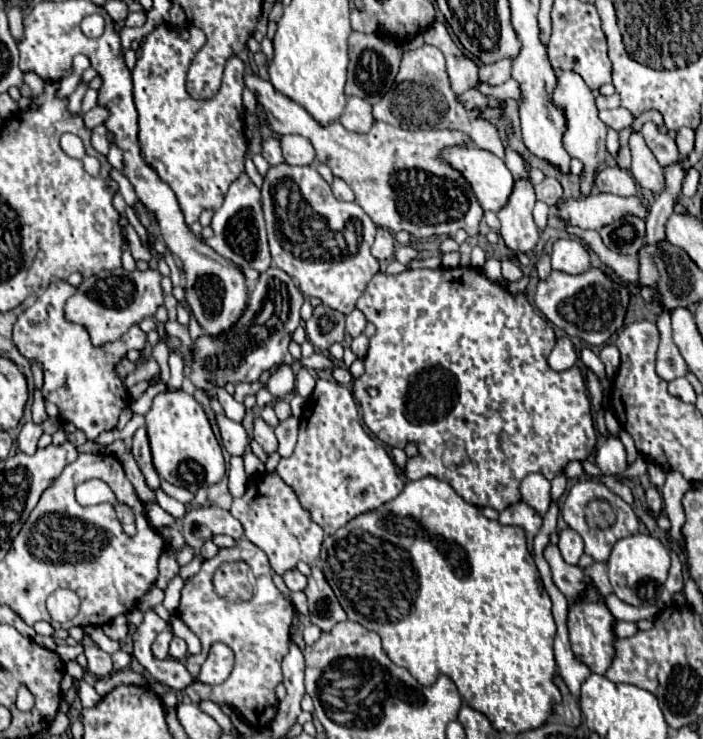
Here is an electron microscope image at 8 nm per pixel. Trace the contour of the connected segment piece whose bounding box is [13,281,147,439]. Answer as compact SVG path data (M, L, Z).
M67 281L51 283L47 291L17 317L13 325L13 341L23 357L41 363L43 397L57 405L59 421L71 423L83 431L87 439L95 439L99 433L113 429L121 411L129 405L127 387L115 367L129 349L145 347L147 335L139 329L139 325L133 325L133 329L129 329L113 345L103 345L101 349L93 347L81 325L69 325L69 321L65 321L63 307L73 295L73 289L75 287Z

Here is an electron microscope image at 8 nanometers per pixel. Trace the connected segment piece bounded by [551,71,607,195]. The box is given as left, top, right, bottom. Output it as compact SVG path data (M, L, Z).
M559 71L557 75L557 87L551 97L553 105L563 111L565 115L565 131L563 131L563 147L569 153L569 157L575 157L583 163L583 173L579 181L581 195L589 195L595 189L595 175L599 167L605 163L605 135L607 135L607 125L599 119L597 107L595 107L595 97L587 83L581 79L579 73L575 71Z

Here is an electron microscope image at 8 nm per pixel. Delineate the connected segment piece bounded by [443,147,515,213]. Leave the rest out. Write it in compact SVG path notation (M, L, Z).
M477 147L445 149L443 157L473 185L485 211L497 213L509 201L515 179L499 157Z

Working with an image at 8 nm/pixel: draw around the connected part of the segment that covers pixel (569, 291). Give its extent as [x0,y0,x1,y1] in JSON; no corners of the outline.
[533,269,629,347]

